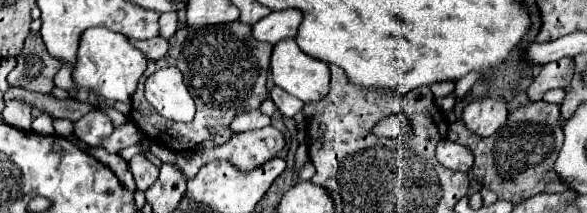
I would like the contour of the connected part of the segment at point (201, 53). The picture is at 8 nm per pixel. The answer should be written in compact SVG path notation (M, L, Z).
M235 20L233 24L215 24L205 28L179 28L169 38L169 52L161 60L149 60L145 78L159 68L175 66L183 72L185 84L197 104L197 114L191 122L175 122L160 116L143 96L143 84L137 86L131 98L131 120L141 128L143 136L163 148L173 152L185 152L199 146L203 140L213 140L215 144L225 144L231 138L229 122L235 114L245 110L257 110L267 98L267 72L271 58L271 44L259 42L251 34L249 24Z

